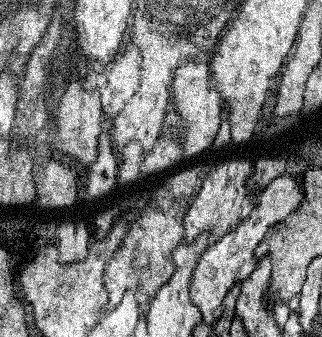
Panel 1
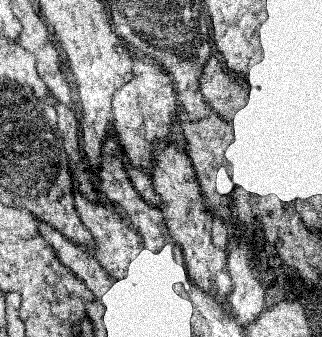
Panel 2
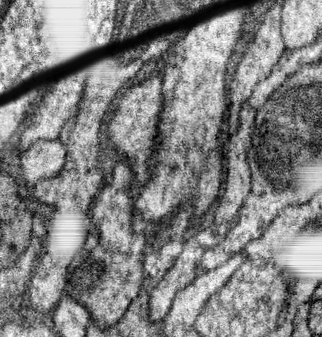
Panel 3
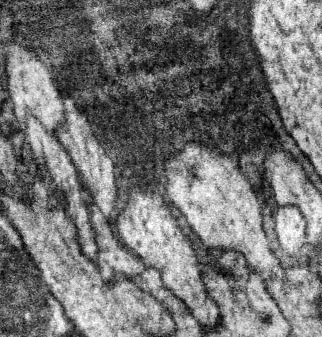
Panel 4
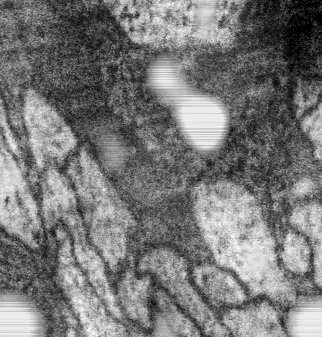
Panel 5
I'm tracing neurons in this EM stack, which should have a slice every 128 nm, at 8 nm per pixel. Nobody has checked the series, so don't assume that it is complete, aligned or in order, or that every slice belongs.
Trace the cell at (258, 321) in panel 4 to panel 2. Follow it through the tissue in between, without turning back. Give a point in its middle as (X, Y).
(174, 179)

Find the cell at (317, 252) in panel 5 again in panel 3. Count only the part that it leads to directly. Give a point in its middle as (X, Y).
(62, 104)

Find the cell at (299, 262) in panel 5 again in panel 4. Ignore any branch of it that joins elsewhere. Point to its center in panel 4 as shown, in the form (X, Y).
(291, 228)

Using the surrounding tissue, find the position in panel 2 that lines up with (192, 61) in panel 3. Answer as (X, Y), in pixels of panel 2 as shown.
(120, 78)

